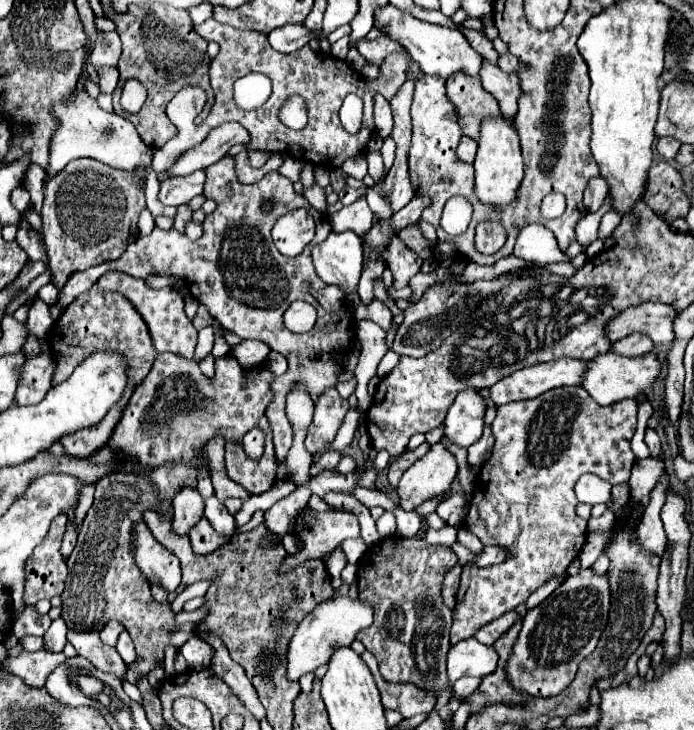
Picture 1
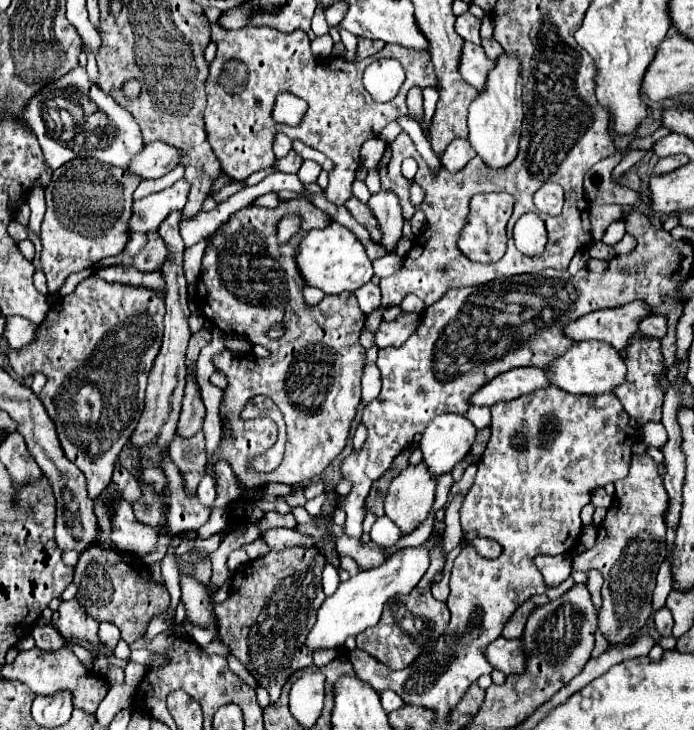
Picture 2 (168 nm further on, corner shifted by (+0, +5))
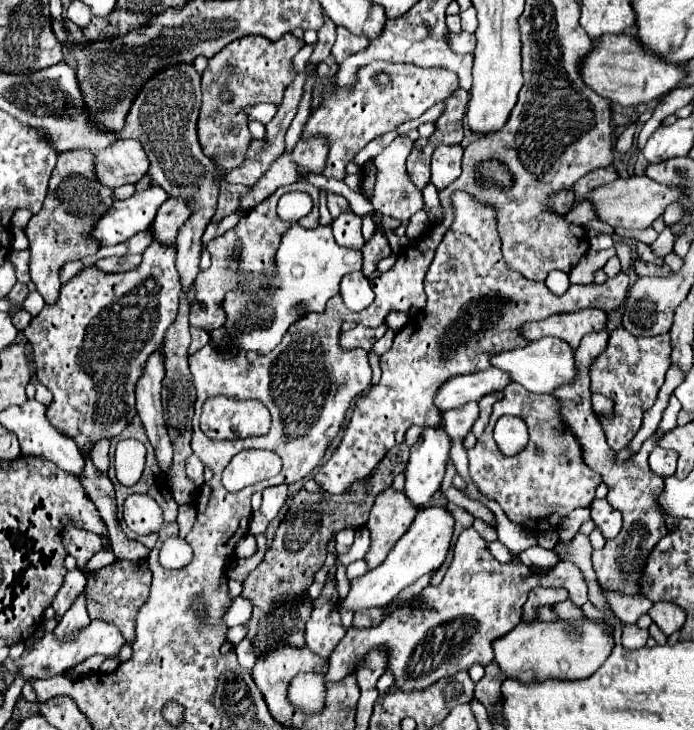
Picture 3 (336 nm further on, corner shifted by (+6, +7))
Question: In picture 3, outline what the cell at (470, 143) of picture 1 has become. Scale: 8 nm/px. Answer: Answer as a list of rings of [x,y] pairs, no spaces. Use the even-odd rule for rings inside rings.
[[[438,146],[432,156],[432,184],[440,192],[462,174],[462,146]]]

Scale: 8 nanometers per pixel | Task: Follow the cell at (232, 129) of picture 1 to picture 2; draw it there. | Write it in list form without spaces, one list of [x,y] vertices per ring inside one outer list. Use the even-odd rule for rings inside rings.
[[[152,142],[146,144],[144,150],[132,160],[128,166],[128,172],[140,176],[140,178],[160,178],[174,170],[180,164],[182,150],[176,150],[174,146],[168,146],[164,142]]]

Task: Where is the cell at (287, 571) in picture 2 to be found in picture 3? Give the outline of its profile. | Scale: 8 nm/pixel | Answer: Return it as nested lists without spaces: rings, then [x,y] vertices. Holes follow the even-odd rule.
[[[402,442],[394,446],[390,452],[386,452],[382,464],[378,464],[378,468],[370,478],[360,480],[340,496],[332,496],[328,492],[306,492],[306,490],[294,494],[284,520],[274,532],[272,544],[264,560],[244,580],[242,596],[248,598],[254,606],[252,618],[246,624],[248,638],[256,644],[258,654],[282,644],[290,644],[298,648],[306,644],[304,624],[312,612],[310,608],[312,602],[306,598],[306,590],[312,586],[314,574],[324,566],[326,546],[330,538],[344,528],[362,528],[366,524],[366,516],[370,514],[374,498],[392,484],[396,474],[404,472],[408,464],[408,456],[410,456],[408,444]]]

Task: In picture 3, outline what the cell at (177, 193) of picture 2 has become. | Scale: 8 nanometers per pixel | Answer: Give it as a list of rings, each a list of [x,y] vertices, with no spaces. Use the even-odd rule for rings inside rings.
[[[152,186],[144,192],[134,192],[126,200],[116,200],[110,206],[110,212],[94,224],[94,240],[102,242],[102,246],[112,246],[128,240],[136,232],[148,230],[154,222],[158,206],[168,198],[168,194],[160,186]]]

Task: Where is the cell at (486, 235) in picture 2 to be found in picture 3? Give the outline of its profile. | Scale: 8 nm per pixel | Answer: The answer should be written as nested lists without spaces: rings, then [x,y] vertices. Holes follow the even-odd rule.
[[[456,192],[452,202],[456,220],[440,242],[436,258],[424,278],[428,296],[426,308],[420,310],[412,322],[412,332],[408,322],[402,330],[398,330],[392,348],[380,356],[380,382],[358,398],[340,446],[314,474],[316,484],[330,494],[342,494],[356,480],[366,478],[392,446],[404,442],[410,426],[438,424],[440,412],[432,400],[448,378],[490,368],[490,354],[526,346],[528,340],[518,334],[520,324],[544,320],[546,316],[558,312],[576,312],[582,308],[604,308],[604,312],[610,312],[618,308],[628,294],[630,280],[620,272],[616,278],[606,280],[604,284],[572,284],[566,294],[554,296],[544,282],[530,282],[506,264],[500,252],[494,208],[476,202],[466,192]],[[472,302],[492,302],[490,310],[494,308],[498,316],[496,320],[482,318],[480,330],[468,336],[470,326],[462,320]]]

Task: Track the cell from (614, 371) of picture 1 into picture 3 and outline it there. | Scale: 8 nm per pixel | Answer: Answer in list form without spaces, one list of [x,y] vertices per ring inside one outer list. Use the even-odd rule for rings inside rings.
[[[542,338],[542,340],[532,340],[524,348],[514,348],[514,350],[504,350],[500,354],[490,356],[490,364],[494,368],[500,368],[510,376],[512,382],[522,384],[526,390],[534,394],[550,394],[558,386],[572,382],[576,378],[576,368],[574,368],[574,350],[562,342],[560,338]]]

